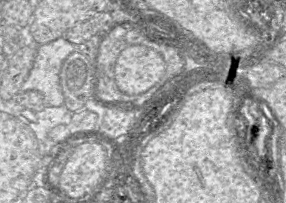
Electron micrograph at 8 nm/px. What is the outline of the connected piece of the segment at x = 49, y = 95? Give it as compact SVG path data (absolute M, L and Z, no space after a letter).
M64 36L37 46L33 67L21 86L21 92L40 92L50 107L63 105L60 70L64 60L75 50L77 45L69 42Z

